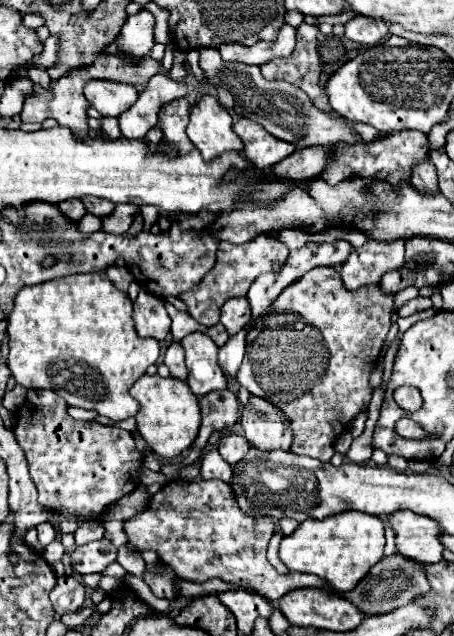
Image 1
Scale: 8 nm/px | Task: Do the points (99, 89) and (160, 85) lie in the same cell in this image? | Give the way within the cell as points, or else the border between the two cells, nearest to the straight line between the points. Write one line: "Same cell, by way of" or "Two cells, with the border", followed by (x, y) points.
Two cells, with the border (118, 117), (120, 116), (120, 114), (127, 112), (138, 101), (139, 90)

